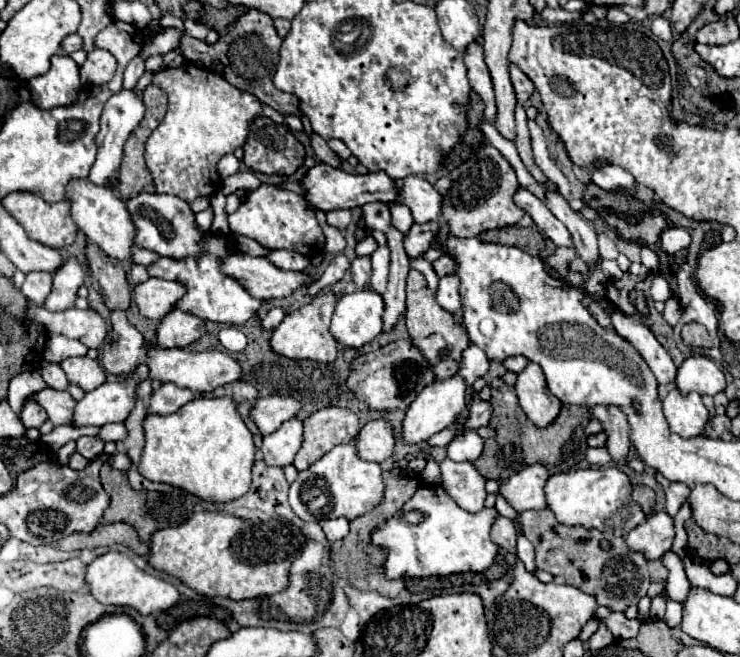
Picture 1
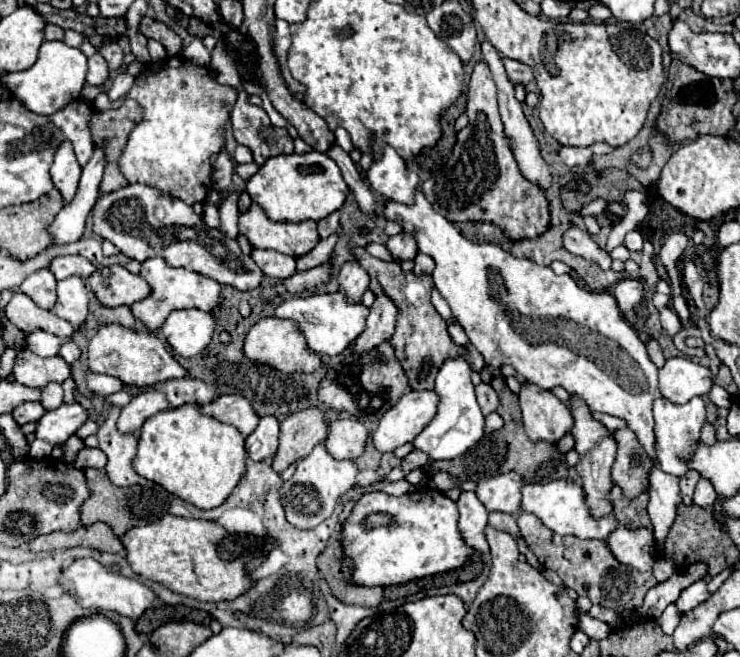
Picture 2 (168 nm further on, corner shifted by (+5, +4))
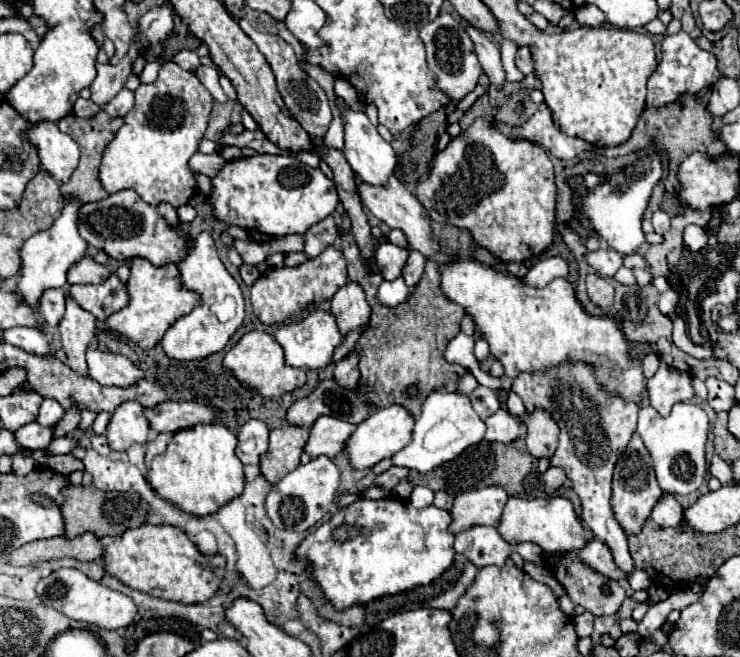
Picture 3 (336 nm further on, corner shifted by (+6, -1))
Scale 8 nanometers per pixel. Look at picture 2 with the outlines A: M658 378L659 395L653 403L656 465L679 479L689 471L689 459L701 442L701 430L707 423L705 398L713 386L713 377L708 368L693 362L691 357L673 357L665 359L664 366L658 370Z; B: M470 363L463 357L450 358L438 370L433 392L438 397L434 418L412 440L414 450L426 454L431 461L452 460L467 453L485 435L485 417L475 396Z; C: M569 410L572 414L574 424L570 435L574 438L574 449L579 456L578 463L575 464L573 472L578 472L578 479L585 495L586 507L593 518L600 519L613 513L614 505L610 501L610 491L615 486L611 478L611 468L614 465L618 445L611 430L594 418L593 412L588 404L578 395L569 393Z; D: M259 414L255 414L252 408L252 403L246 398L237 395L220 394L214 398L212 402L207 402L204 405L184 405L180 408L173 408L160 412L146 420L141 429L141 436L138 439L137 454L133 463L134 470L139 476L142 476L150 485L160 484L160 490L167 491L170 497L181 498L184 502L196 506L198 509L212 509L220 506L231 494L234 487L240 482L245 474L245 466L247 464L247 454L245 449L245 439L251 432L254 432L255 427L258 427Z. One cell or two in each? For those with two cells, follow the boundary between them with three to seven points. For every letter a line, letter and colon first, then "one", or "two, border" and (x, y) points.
A: two, border (659, 395), (674, 404), (684, 403), (698, 395), (704, 398)
B: one
C: one
D: two, border (199, 405), (198, 409), (201, 413), (229, 423), (245, 438)

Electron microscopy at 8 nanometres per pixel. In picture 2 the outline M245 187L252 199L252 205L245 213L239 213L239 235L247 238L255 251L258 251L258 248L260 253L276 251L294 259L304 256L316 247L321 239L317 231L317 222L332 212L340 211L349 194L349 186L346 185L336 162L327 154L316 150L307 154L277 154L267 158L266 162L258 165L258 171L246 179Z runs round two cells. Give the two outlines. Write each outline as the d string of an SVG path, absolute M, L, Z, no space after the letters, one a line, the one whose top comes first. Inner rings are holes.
M316 150L307 154L277 154L267 158L266 162L258 165L258 171L246 179L245 187L252 203L261 206L272 222L313 220L317 223L332 212L340 211L349 194L349 186L336 162Z
M252 203L245 213L239 213L238 228L239 235L247 238L253 250L258 251L258 248L260 248L260 253L263 251L276 251L285 256L292 256L294 259L300 258L300 256L310 252L321 239L319 238L317 223L315 221L308 220L301 223L272 222L267 218L262 207L255 203Z

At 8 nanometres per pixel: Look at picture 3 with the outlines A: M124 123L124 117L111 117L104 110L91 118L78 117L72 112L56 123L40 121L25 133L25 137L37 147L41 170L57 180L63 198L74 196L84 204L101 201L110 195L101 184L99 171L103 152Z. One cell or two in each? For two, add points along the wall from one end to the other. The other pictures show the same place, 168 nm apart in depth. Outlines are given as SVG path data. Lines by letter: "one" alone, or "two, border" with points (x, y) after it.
A: two, border (56, 123), (63, 132), (76, 142), (79, 149), (77, 166), (70, 177), (60, 184)

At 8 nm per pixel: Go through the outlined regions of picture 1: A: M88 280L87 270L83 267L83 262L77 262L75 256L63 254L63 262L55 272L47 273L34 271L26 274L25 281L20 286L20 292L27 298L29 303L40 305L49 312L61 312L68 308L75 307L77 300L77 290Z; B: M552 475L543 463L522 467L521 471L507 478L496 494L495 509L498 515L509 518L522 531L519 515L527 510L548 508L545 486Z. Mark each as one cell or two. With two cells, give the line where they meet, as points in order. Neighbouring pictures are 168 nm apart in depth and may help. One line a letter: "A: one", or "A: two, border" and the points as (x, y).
A: two, border (52, 273), (51, 288), (42, 305)
B: two, border (497, 493), (504, 497), (518, 515)

